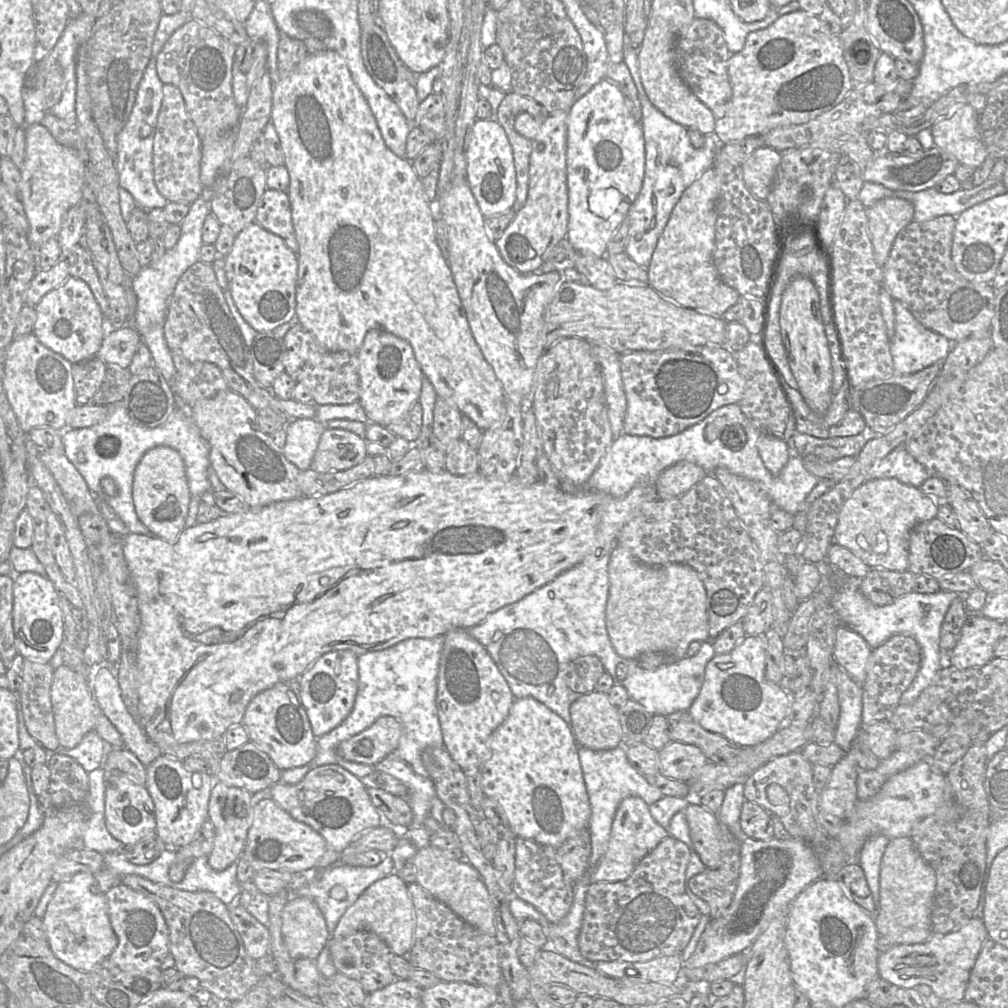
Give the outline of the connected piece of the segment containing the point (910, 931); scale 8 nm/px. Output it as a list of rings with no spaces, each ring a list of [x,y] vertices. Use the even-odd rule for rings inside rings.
[[[898,837],[889,840],[881,860],[880,867],[880,908],[875,918],[879,935],[886,936],[895,945],[919,944],[932,935],[931,912],[936,890],[936,874],[923,859],[910,837]]]

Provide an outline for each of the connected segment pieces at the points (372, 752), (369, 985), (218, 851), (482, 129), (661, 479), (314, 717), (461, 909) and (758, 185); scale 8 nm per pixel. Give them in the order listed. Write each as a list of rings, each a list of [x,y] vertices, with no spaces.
[[[383,716],[366,730],[341,742],[337,752],[347,761],[375,766],[398,747],[401,734],[401,723],[392,716]]]
[[[359,930],[342,938],[330,938],[328,945],[332,962],[337,971],[356,980],[367,994],[384,988],[396,979],[390,967],[394,953],[386,942],[375,933]]]
[[[215,781],[208,805],[208,819],[215,827],[214,848],[208,855],[208,863],[216,871],[225,870],[238,861],[243,853],[247,834],[253,822],[253,805],[251,793],[237,787]]]
[[[495,118],[477,119],[472,127],[466,152],[466,181],[485,218],[512,209],[516,202],[513,150],[503,127]]]
[[[680,461],[669,466],[655,481],[657,500],[670,500],[684,495],[706,474],[703,468],[688,461]]]
[[[349,650],[327,652],[300,676],[300,698],[316,738],[340,725],[351,713],[358,692],[358,655]]]
[[[431,845],[418,850],[411,862],[416,867],[417,884],[447,905],[469,925],[485,934],[495,936],[495,915],[487,888],[479,872],[469,862],[460,862],[449,852]]]
[[[763,146],[756,149],[741,165],[743,180],[757,199],[766,200],[781,159],[781,152]]]

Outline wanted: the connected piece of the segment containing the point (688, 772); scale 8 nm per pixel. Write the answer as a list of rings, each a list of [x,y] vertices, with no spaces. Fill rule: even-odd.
[[[671,741],[659,750],[659,762],[665,777],[691,782],[708,760],[697,746]]]

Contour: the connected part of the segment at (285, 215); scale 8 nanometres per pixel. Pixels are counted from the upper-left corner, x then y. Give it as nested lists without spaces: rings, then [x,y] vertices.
[[[266,189],[257,208],[255,222],[267,231],[280,236],[287,247],[297,254],[299,245],[287,191]]]

